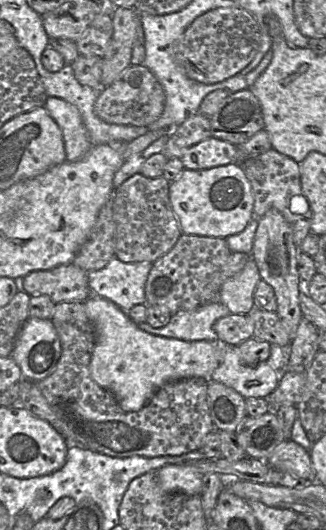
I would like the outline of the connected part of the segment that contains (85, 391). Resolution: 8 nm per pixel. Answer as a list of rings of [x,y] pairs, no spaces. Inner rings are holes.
[[[84,302],[57,303],[51,317],[61,343],[61,356],[55,370],[38,381],[38,387],[57,416],[72,432],[72,437],[84,448],[112,457],[178,456],[199,450],[205,436],[215,429],[208,406],[209,381],[202,377],[167,382],[153,394],[139,411],[125,411],[116,398],[91,377],[90,362],[96,344],[95,328],[86,313]]]

